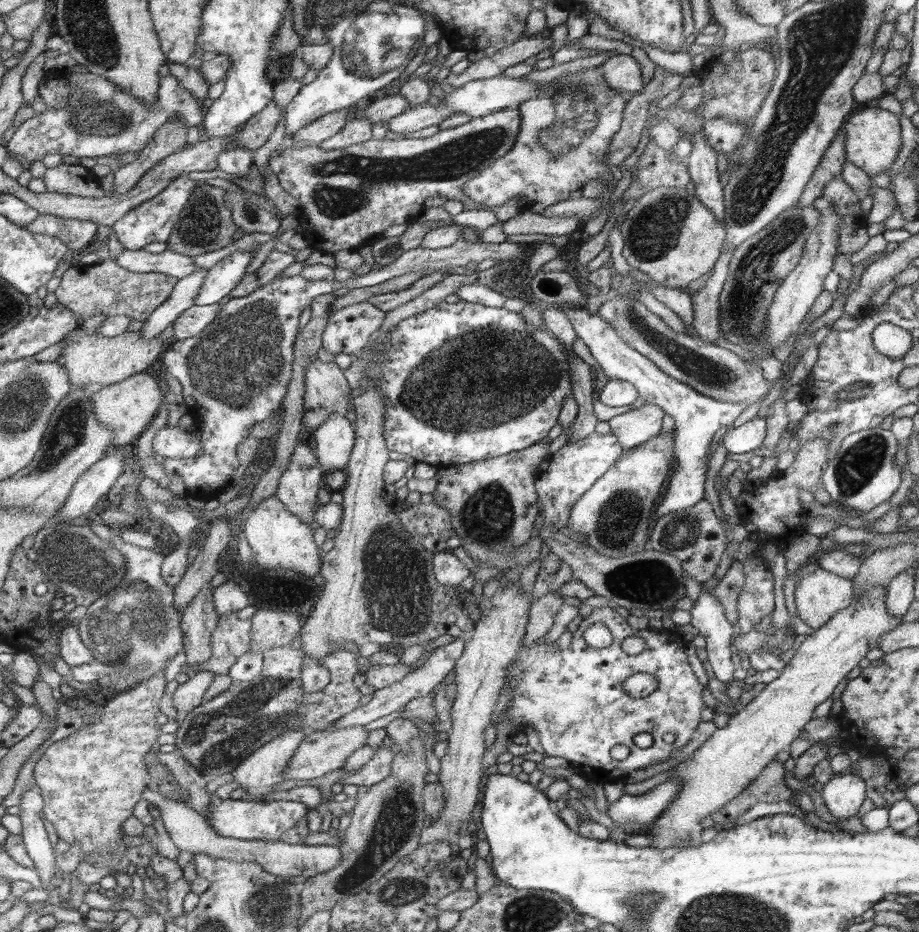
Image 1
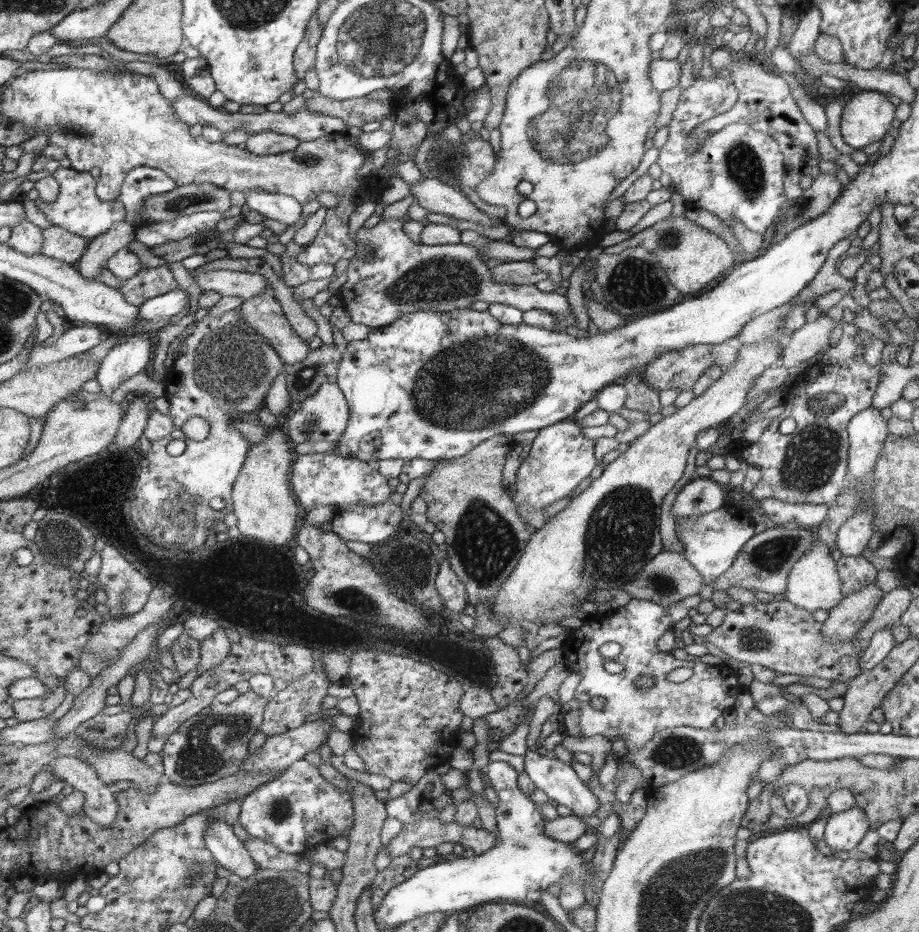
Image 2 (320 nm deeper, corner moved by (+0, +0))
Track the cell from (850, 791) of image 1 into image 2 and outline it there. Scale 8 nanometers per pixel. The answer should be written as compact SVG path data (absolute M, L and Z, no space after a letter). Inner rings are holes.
M858 804L846 811L828 816L824 842L834 851L854 853L870 830L868 817Z

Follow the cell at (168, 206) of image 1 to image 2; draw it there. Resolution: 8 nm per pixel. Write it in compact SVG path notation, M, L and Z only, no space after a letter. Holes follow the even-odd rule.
M137 166L129 170L117 198L126 211L124 221L135 228L142 226L139 214L143 209L143 202L150 195L163 195L177 187L175 180L159 168Z

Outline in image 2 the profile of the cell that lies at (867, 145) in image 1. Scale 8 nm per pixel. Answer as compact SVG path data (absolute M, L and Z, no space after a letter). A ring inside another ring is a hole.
M860 90L852 94L847 103L839 124L844 142L853 149L864 149L882 140L895 119L896 106L888 96L878 91Z

